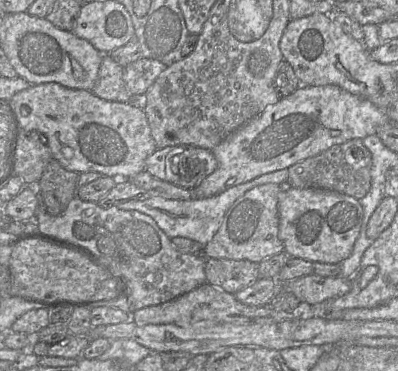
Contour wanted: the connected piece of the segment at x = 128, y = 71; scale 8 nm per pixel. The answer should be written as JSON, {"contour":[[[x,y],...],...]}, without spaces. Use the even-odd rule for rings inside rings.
{"contour":[[[139,58],[123,68],[123,79],[134,98],[144,98],[158,76],[166,69],[161,61]]]}

